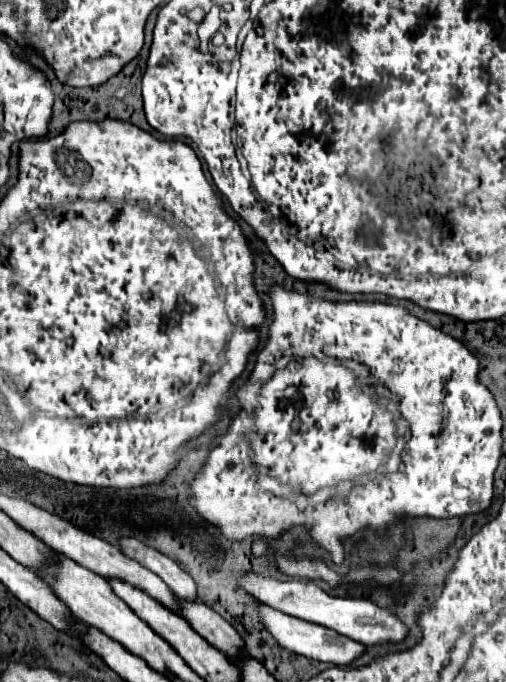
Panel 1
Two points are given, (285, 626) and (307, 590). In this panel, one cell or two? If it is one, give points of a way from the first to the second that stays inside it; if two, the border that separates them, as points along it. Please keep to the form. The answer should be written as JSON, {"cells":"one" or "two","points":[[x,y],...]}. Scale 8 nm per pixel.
{"cells":"two","points":[[260,605],[268,605],[273,607],[273,609],[287,613],[291,617],[297,617],[297,619],[310,621],[317,625],[324,625],[330,629]]}

